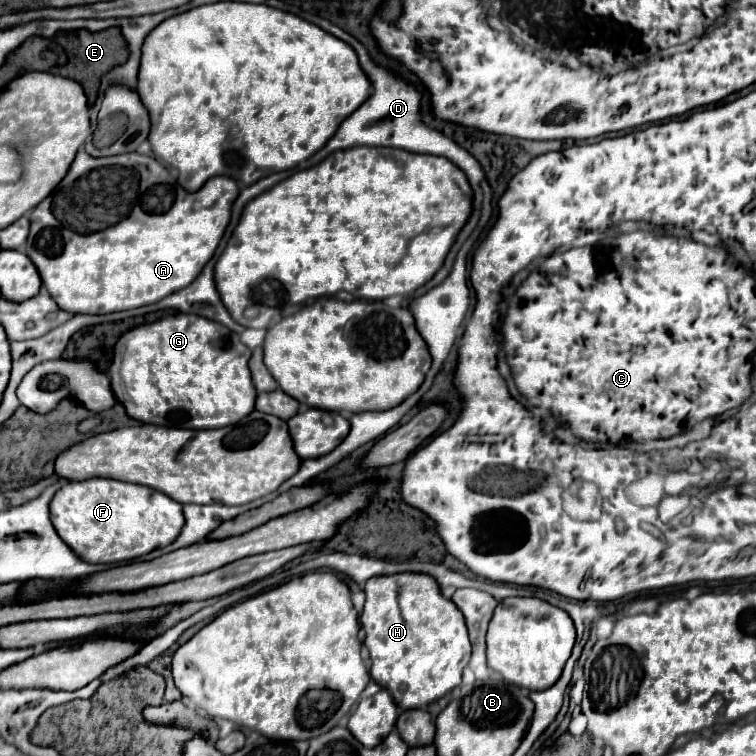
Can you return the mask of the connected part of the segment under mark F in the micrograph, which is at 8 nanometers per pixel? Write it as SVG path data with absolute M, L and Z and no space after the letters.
M89 478L83 482L67 482L65 486L61 486L51 500L51 522L57 534L61 536L61 540L79 558L91 564L129 562L153 552L155 548L169 546L179 536L185 524L181 516L181 504L169 498L167 494L161 494L159 490L153 490L141 484L129 484L129 482L111 480L111 478Z

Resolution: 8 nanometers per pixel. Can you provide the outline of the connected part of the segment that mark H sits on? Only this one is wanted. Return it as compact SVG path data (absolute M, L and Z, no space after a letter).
M393 574L377 576L365 584L365 608L361 614L365 640L363 644L371 656L371 678L389 694L401 708L425 708L427 704L443 698L447 692L461 684L463 668L471 658L471 642L467 636L467 626L461 610L439 592L437 582L427 574Z

